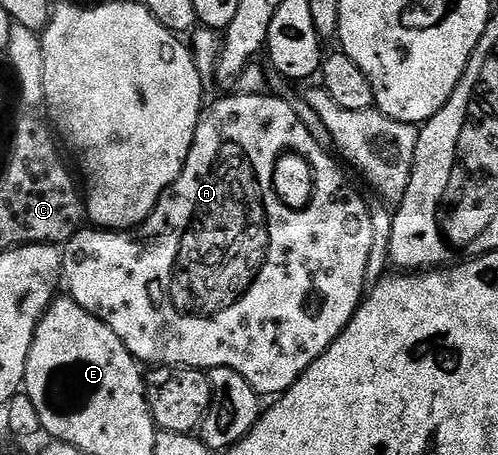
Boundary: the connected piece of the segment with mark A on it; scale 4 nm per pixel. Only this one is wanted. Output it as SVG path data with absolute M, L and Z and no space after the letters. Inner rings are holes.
M230 93L226 99L217 99L201 112L193 144L187 153L187 161L183 165L181 175L169 190L161 194L157 207L145 218L141 226L127 231L82 229L64 244L63 283L66 288L69 286L68 298L83 305L87 313L106 323L115 333L115 337L119 337L119 341L127 345L134 359L142 364L198 369L210 367L235 369L243 373L245 380L257 390L258 395L280 397L284 391L291 389L291 385L299 381L301 374L340 337L345 326L352 321L357 306L367 294L367 261L371 261L371 241L375 237L375 229L371 229L371 207L370 204L365 204L364 197L349 184L344 170L346 171L346 168L334 158L330 148L323 148L311 137L303 121L299 121L295 109L291 109L291 105L279 96L272 93L259 95ZM286 153L303 157L307 165L311 165L313 196L302 211L283 205L283 201L273 188L275 165Z

